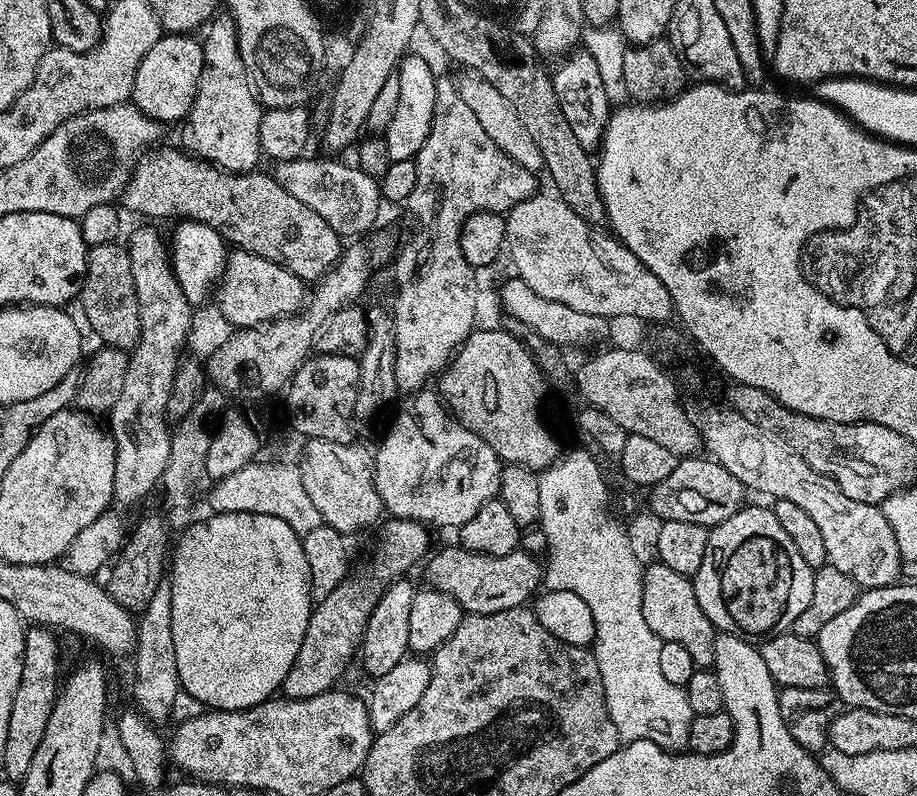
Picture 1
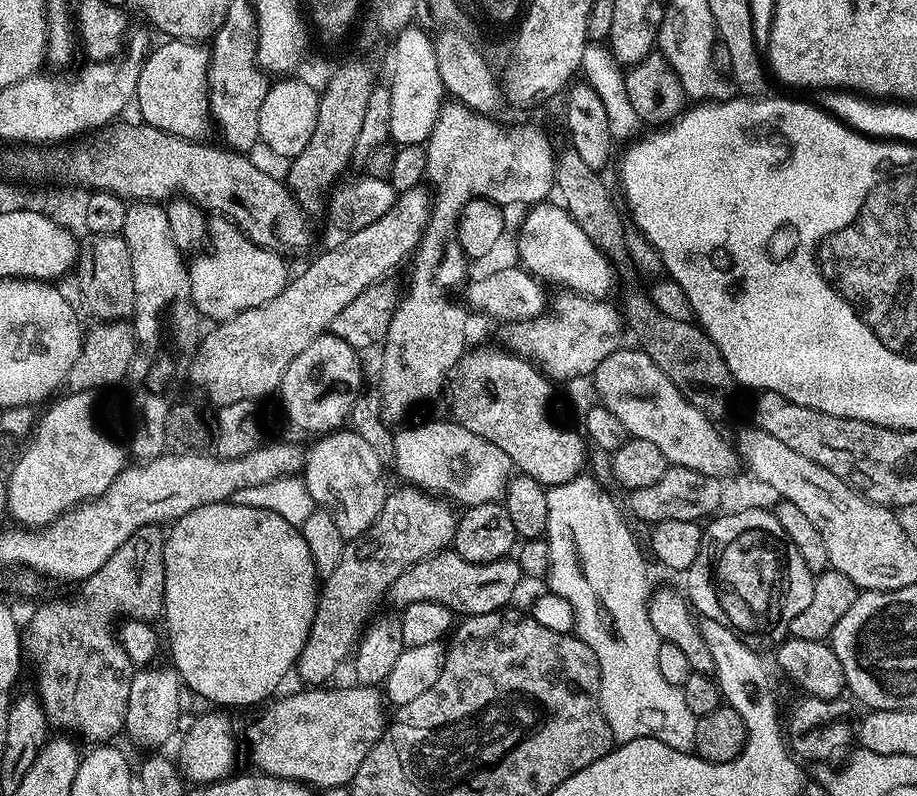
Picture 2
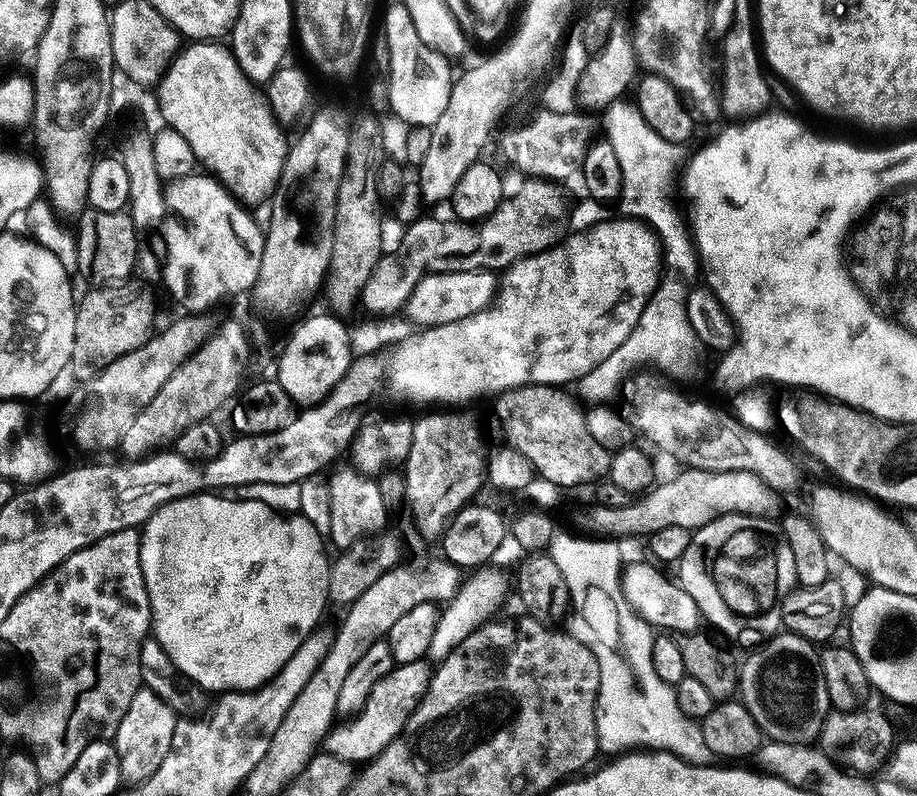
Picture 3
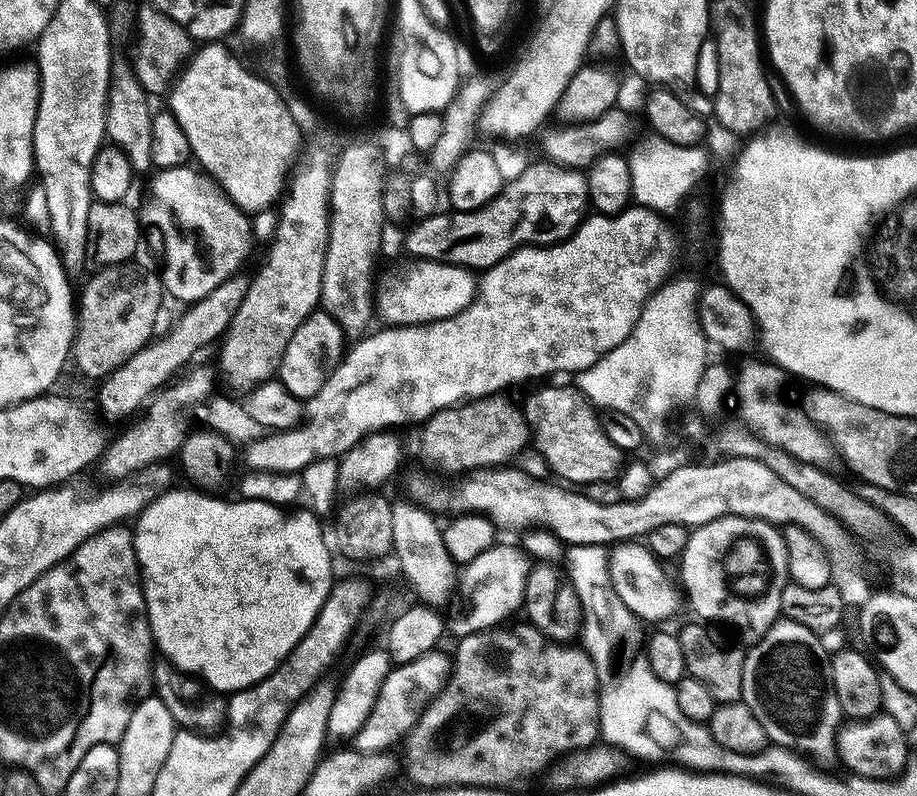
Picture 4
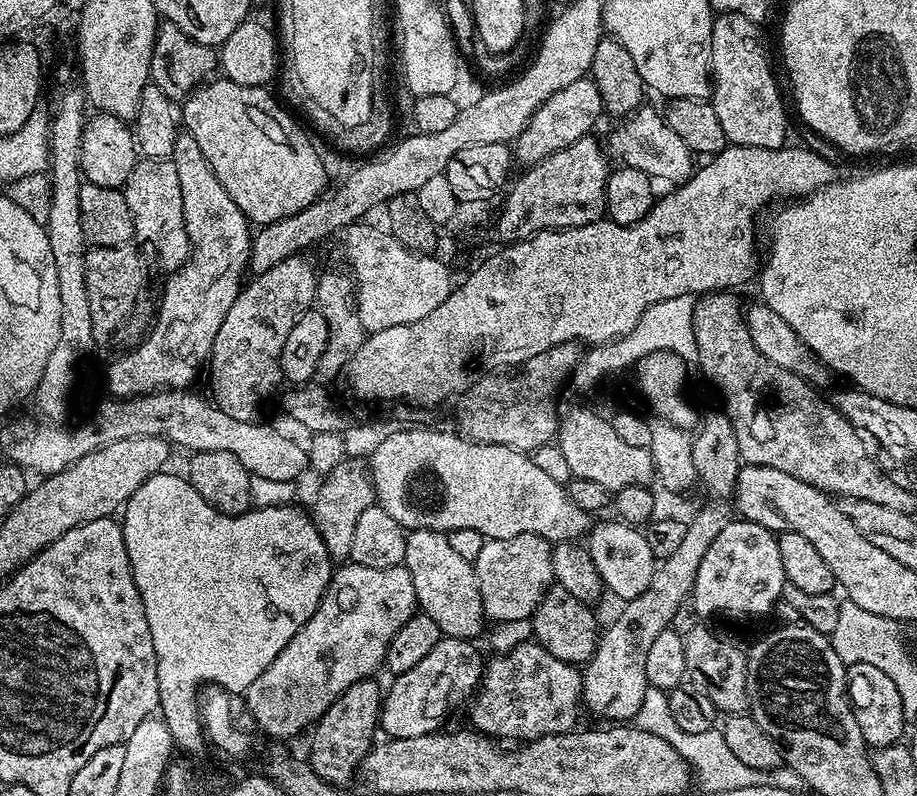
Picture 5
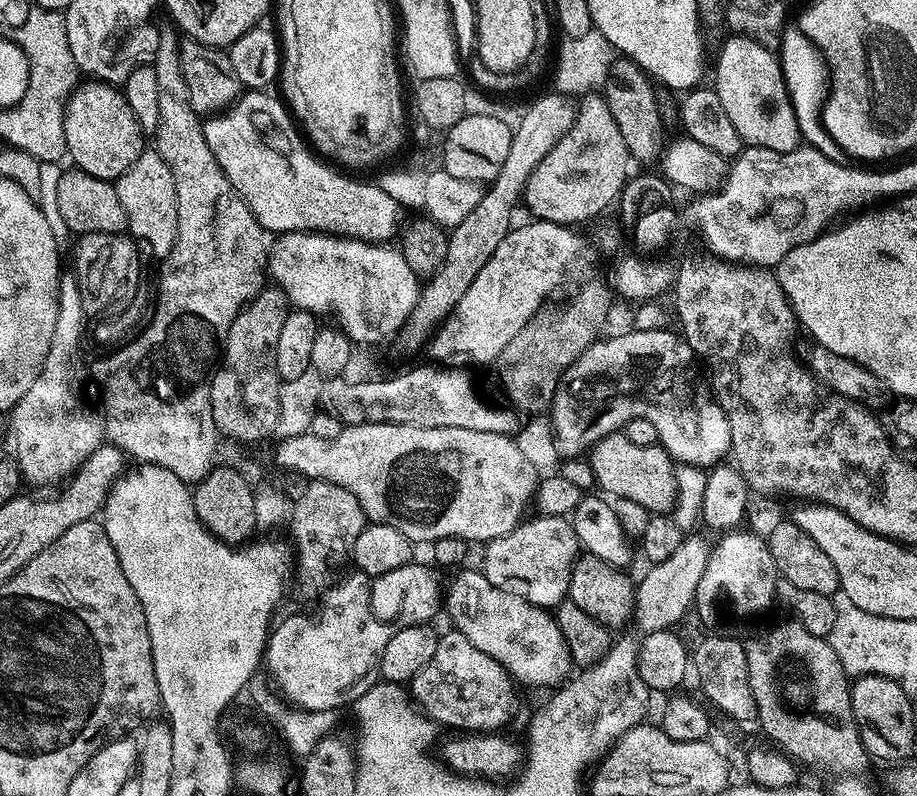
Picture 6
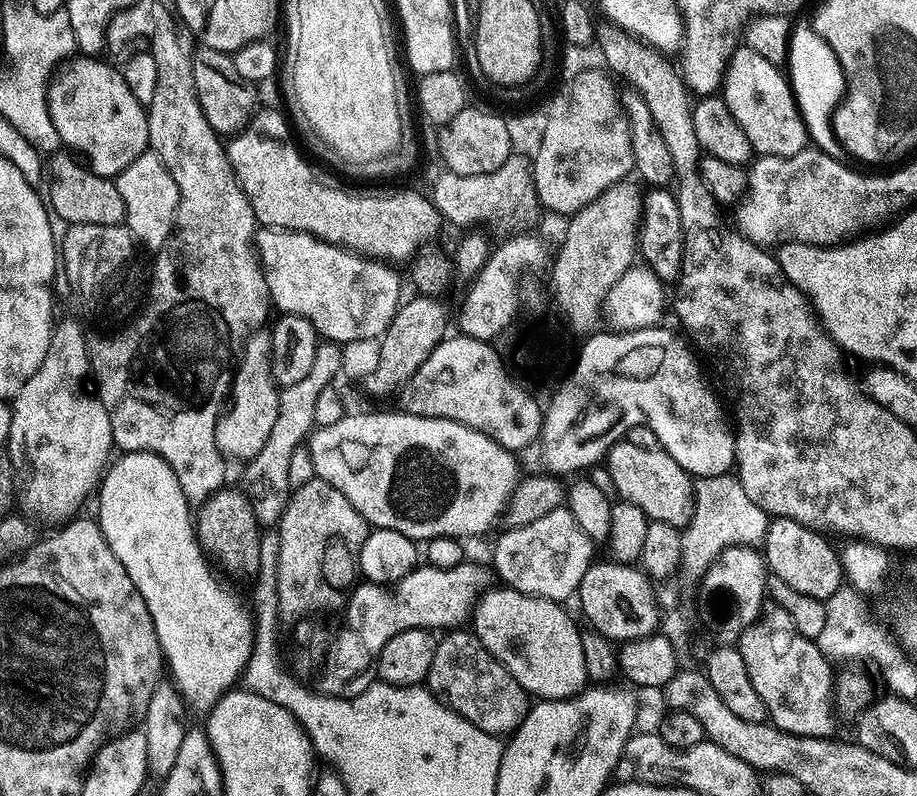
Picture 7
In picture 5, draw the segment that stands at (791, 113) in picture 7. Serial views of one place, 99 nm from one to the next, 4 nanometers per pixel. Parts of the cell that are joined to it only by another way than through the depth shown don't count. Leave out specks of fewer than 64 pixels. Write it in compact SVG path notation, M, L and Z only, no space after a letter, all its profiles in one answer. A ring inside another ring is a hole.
M733 12L719 13L712 21L712 62L710 102L718 122L722 122L724 139L729 145L751 148L782 148L788 136L788 112L760 37L757 21Z

